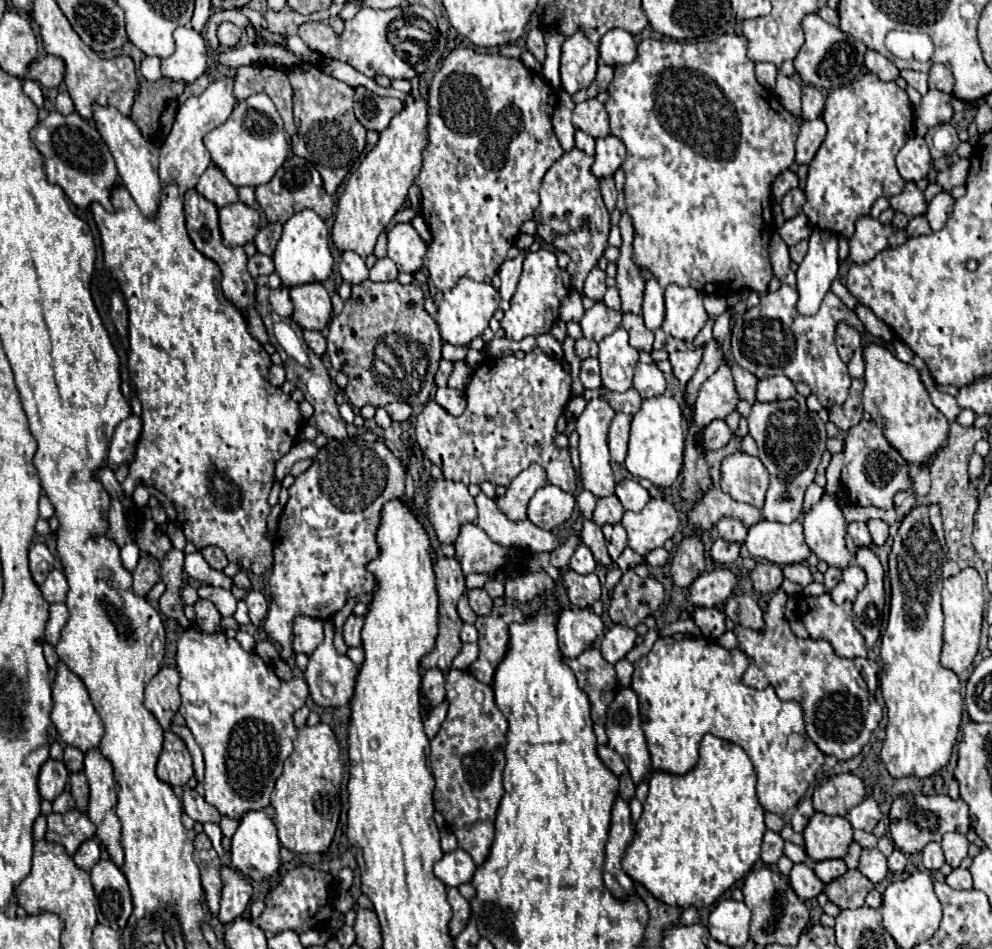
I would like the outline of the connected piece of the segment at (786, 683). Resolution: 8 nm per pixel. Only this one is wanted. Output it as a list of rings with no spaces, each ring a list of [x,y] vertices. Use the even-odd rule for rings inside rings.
[[[778,589],[768,601],[768,609],[764,613],[766,631],[762,633],[736,625],[734,633],[738,637],[740,649],[752,657],[752,663],[744,675],[744,683],[758,689],[774,685],[778,697],[790,697],[802,703],[808,737],[826,755],[850,759],[860,753],[872,731],[878,727],[882,719],[882,707],[876,703],[874,695],[868,693],[868,687],[860,671],[854,667],[854,661],[838,657],[828,641],[802,641],[790,631],[784,619],[786,601],[788,595],[784,589]]]

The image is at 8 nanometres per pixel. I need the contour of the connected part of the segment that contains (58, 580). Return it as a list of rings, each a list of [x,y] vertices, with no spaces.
[[[54,569],[48,573],[44,585],[40,587],[44,599],[48,603],[64,603],[66,601],[66,593],[68,593],[68,581],[66,575],[60,569]]]

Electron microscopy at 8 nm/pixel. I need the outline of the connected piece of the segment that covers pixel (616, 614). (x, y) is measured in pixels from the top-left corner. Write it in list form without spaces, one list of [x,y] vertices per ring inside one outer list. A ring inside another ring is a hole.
[[[632,569],[622,575],[610,597],[608,615],[616,625],[636,627],[664,603],[664,585],[654,577],[638,577]]]

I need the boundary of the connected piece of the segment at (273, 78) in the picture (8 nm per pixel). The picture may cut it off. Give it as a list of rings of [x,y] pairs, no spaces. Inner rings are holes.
[[[248,65],[248,67],[238,67],[236,73],[234,73],[234,79],[236,79],[236,83],[234,83],[236,101],[244,101],[254,93],[266,93],[274,101],[274,105],[276,105],[276,109],[278,109],[278,113],[280,113],[280,117],[284,121],[286,133],[288,135],[296,133],[294,117],[292,117],[292,87],[288,83],[288,75],[286,75],[284,69],[270,67],[270,65]]]

